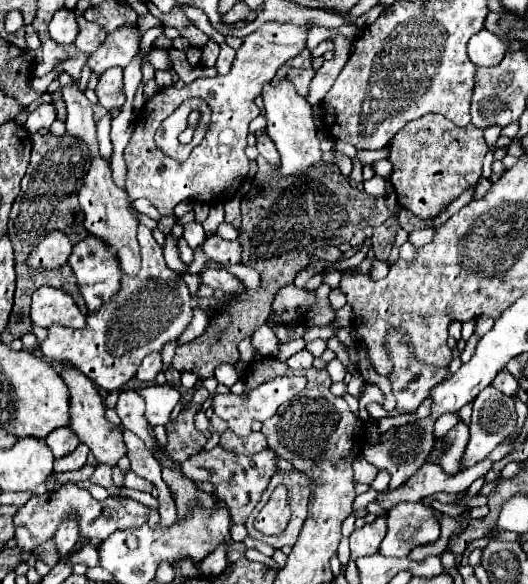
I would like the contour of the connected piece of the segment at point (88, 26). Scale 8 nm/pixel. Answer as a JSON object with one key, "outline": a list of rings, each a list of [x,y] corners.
{"outline":[[[78,16],[78,26],[80,26],[80,32],[74,42],[76,48],[88,54],[96,52],[102,46],[102,40],[106,38],[106,30],[100,24],[88,22],[84,16]]]}

